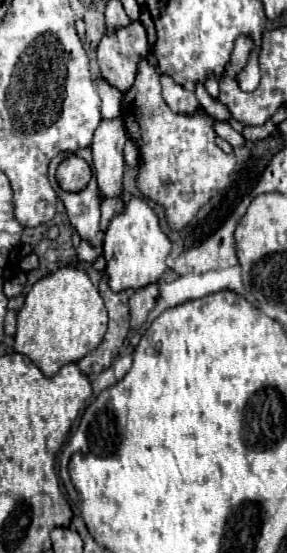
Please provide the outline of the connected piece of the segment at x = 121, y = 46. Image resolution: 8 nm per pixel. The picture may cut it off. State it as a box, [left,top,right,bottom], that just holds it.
[98,22,148,92]

